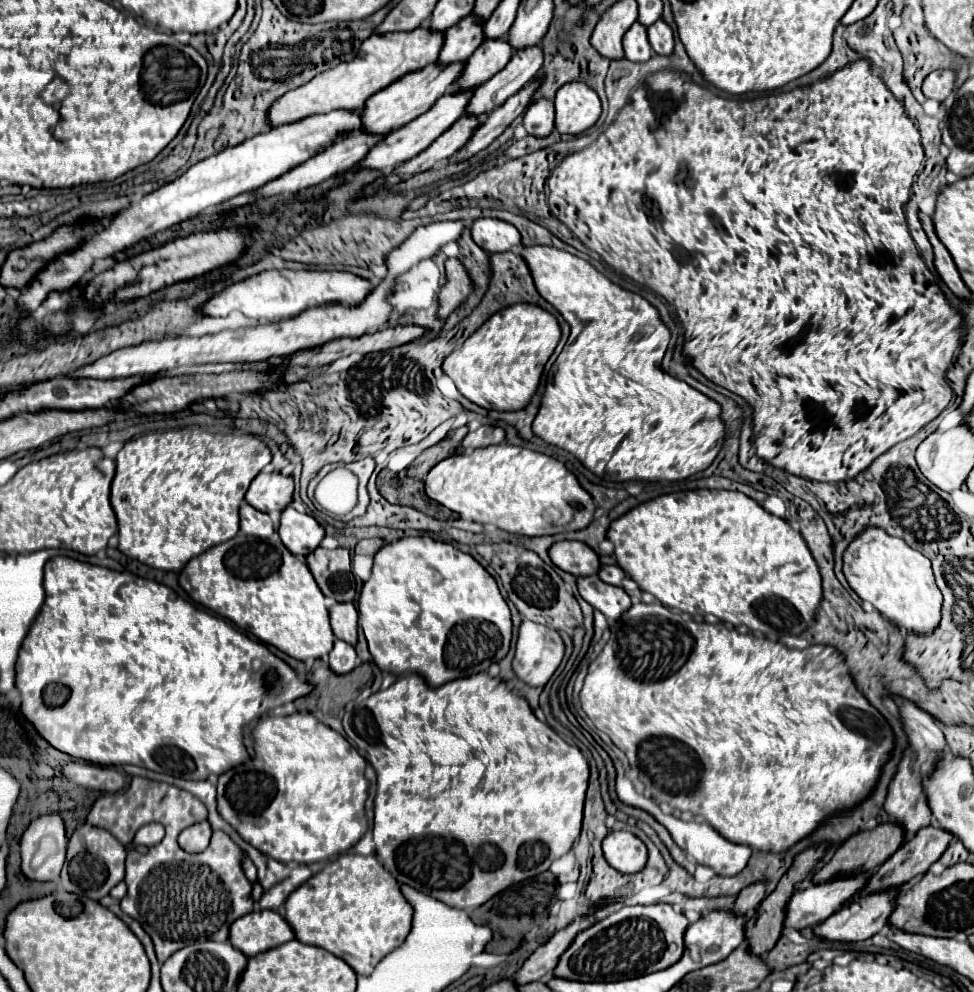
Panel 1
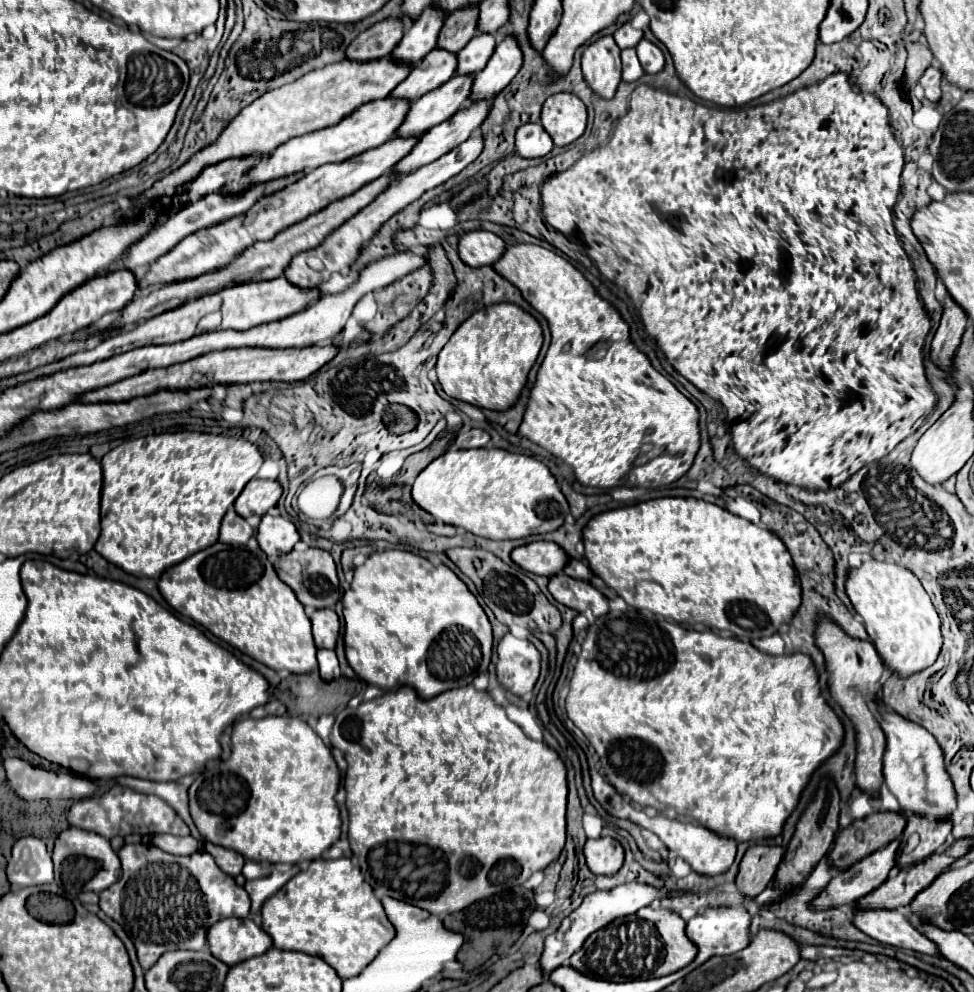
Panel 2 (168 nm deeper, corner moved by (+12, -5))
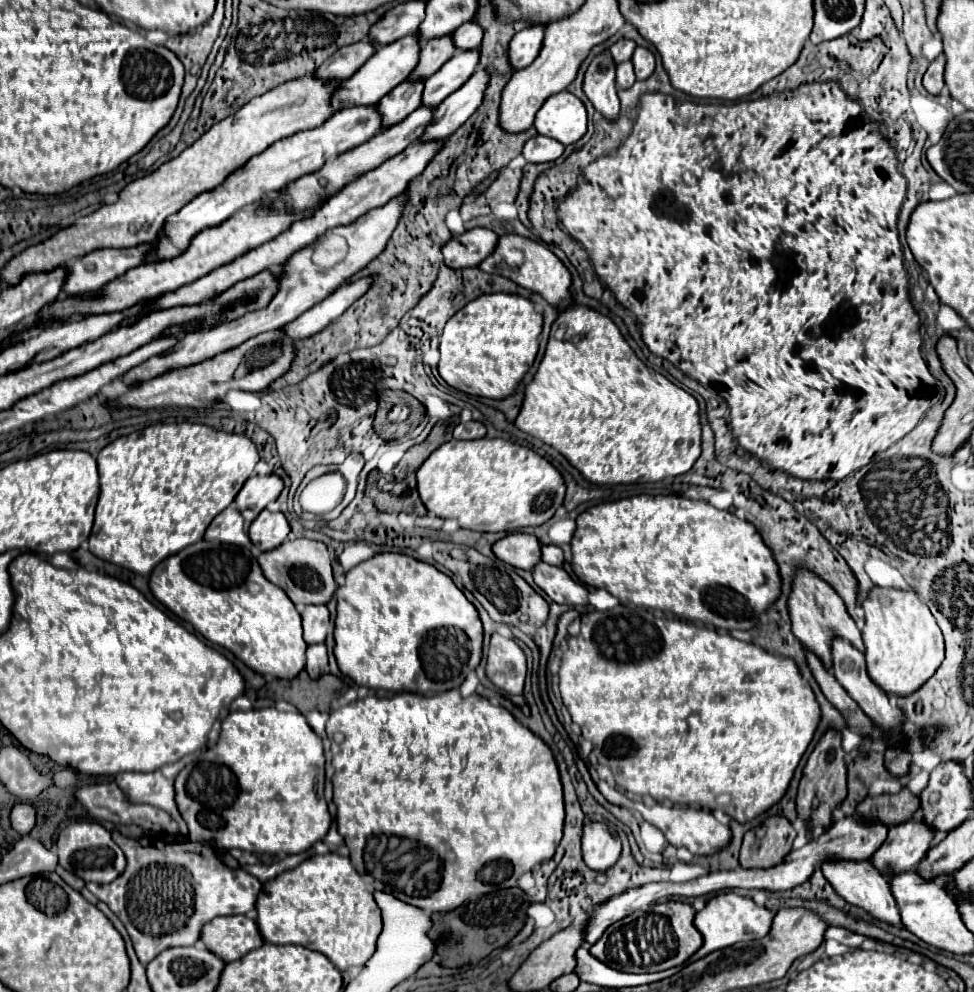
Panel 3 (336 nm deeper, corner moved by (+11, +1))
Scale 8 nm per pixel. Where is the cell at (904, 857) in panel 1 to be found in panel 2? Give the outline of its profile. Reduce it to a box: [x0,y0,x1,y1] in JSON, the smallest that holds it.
[896,815,952,869]

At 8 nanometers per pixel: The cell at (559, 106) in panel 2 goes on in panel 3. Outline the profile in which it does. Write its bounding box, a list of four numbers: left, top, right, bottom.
[535,91,587,145]

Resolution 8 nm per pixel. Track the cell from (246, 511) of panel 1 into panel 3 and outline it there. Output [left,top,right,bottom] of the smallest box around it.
[205,505,249,547]

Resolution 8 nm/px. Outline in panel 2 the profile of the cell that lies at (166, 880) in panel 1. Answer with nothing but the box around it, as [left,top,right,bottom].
[100,845,250,971]

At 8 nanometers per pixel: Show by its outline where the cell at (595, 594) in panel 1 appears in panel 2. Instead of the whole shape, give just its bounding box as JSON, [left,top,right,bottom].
[548,573,610,617]

